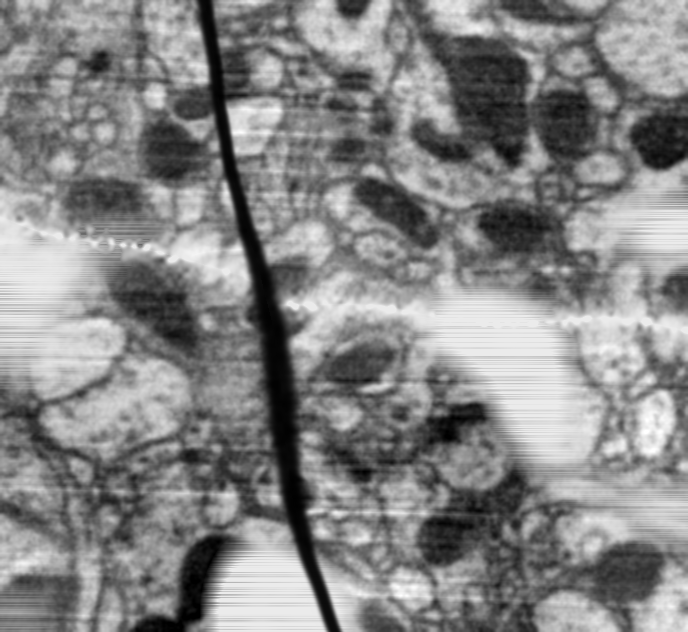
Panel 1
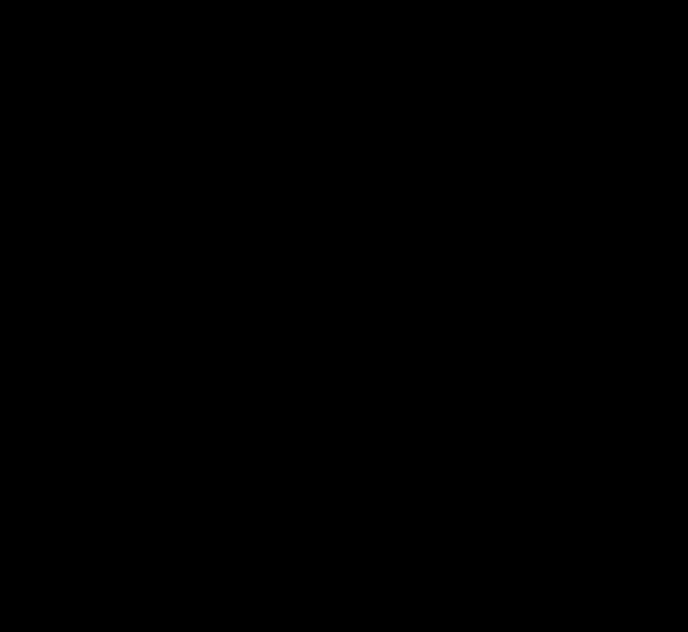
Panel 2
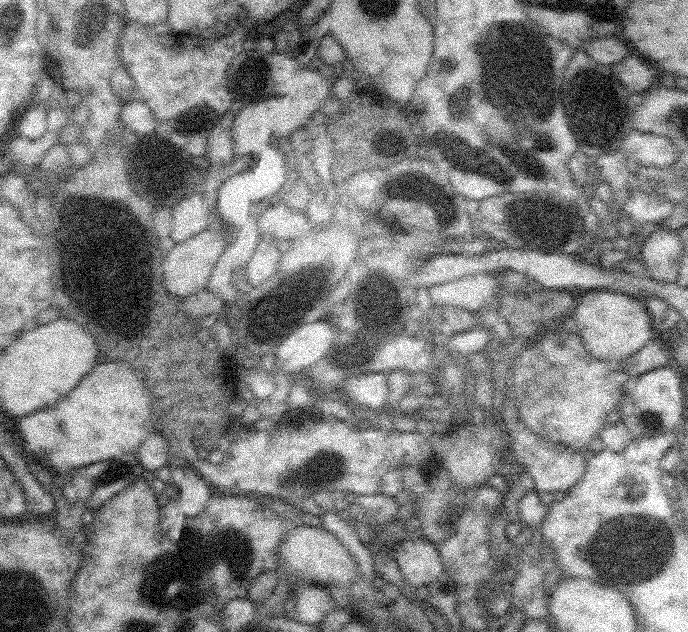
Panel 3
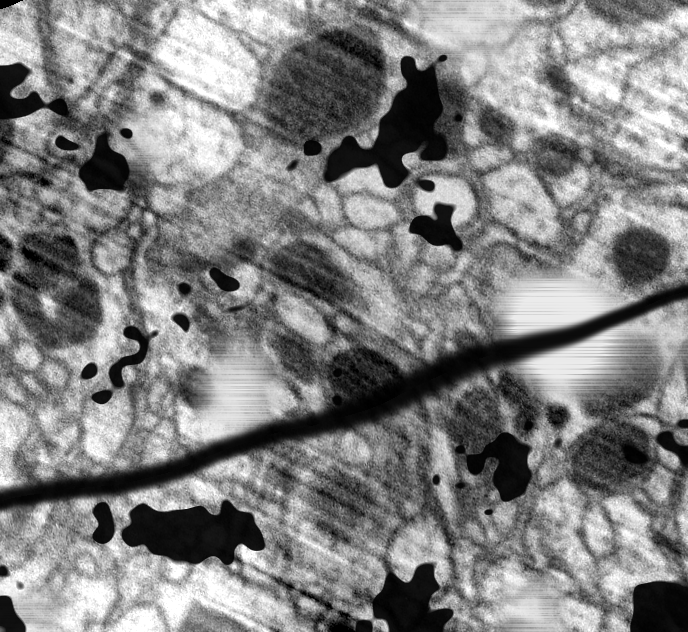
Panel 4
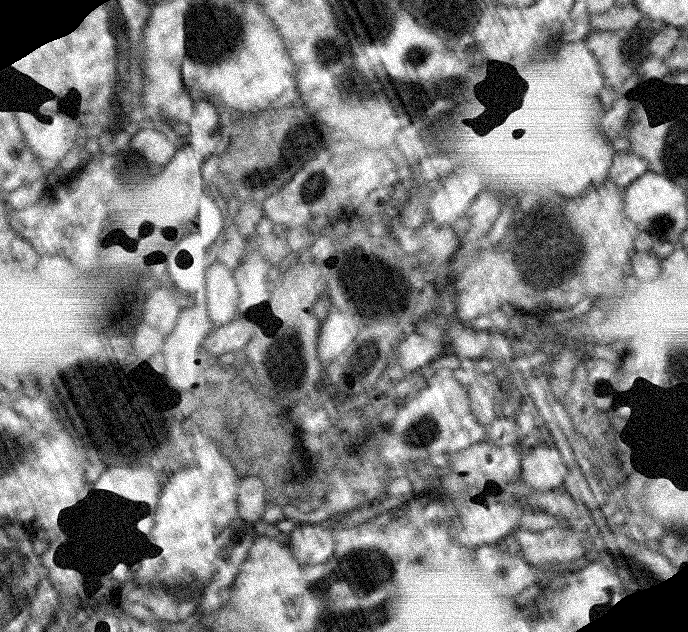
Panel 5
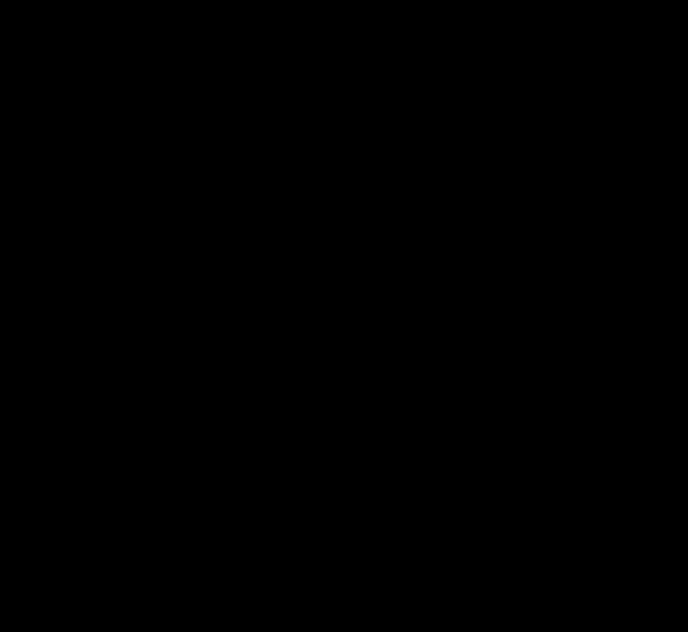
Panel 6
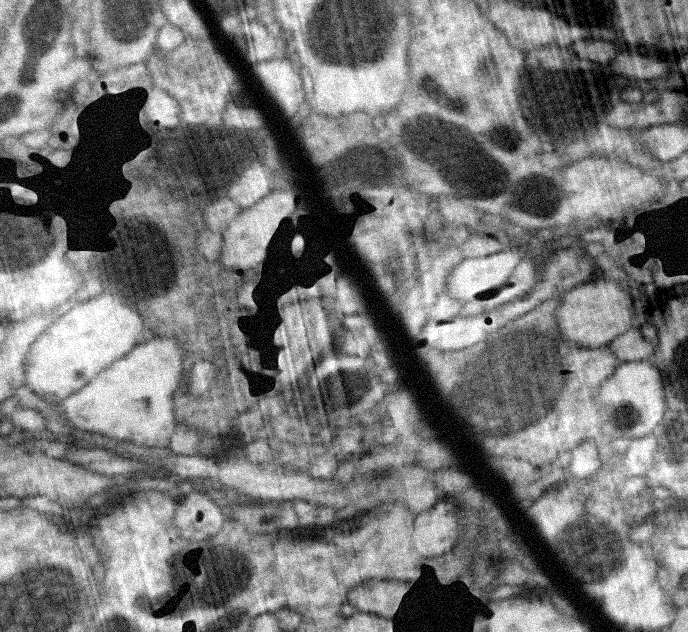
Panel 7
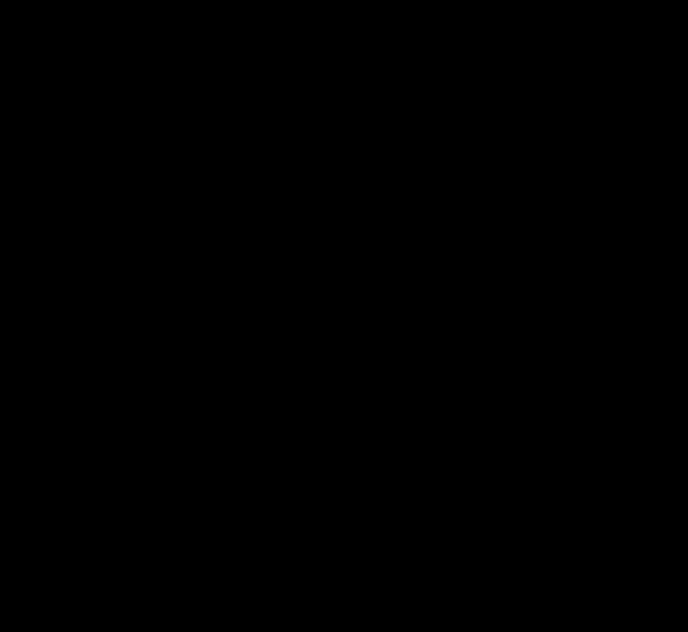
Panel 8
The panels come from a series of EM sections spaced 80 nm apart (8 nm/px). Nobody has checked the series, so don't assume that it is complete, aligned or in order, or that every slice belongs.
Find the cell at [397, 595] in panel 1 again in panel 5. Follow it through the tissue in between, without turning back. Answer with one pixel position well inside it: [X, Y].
[543, 469]

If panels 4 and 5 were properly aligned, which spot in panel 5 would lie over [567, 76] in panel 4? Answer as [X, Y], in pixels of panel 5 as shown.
[51, 174]

